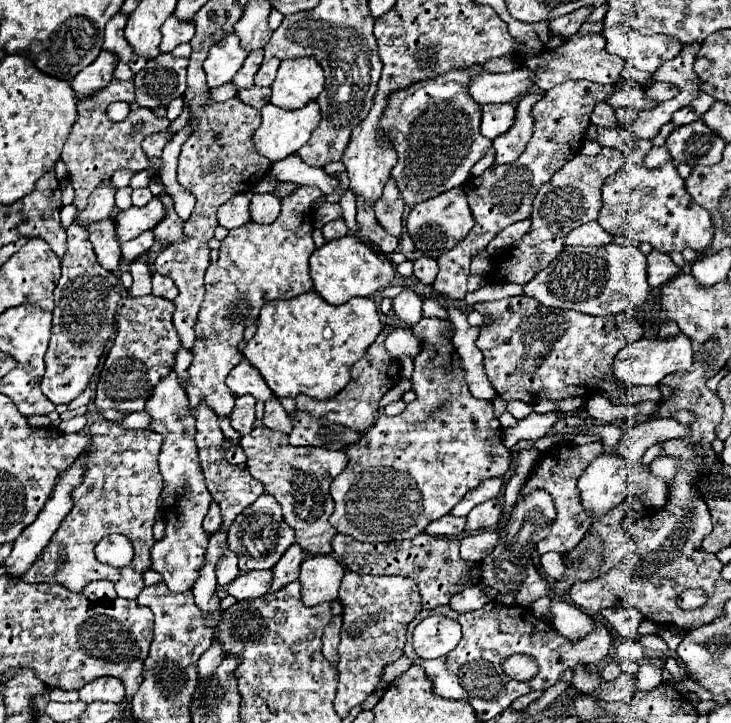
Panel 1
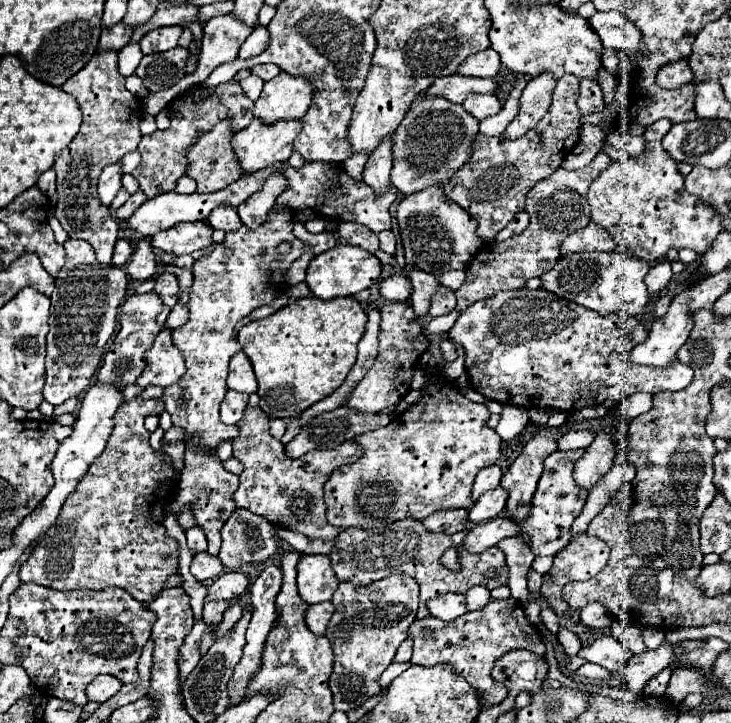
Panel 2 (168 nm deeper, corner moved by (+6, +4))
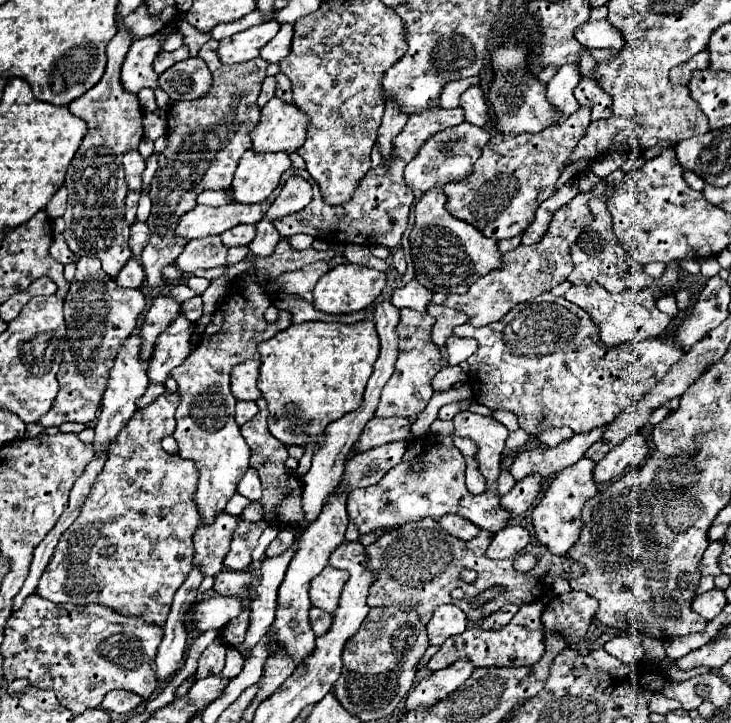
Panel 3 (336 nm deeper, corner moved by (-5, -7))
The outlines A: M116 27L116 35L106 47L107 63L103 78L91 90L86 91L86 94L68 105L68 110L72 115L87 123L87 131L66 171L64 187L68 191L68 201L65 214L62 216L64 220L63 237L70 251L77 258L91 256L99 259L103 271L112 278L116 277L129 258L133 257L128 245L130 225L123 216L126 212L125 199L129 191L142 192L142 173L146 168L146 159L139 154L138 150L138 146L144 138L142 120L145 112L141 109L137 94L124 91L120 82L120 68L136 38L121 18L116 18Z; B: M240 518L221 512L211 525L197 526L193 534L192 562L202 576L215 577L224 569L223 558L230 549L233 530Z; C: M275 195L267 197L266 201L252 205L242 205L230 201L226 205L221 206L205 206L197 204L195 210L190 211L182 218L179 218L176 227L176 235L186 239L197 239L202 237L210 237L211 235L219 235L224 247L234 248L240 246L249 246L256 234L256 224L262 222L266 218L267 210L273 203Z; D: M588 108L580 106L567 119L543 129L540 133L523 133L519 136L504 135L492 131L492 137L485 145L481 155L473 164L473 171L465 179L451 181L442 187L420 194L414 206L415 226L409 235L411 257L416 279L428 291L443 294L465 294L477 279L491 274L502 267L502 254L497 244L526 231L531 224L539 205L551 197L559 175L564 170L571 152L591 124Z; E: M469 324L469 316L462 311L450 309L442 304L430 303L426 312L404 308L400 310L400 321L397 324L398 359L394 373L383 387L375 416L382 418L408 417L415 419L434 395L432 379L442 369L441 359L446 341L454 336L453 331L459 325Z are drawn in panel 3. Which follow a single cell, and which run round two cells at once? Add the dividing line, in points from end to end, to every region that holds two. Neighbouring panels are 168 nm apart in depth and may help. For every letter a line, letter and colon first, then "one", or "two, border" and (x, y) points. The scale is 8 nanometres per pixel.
A: two, border (137, 148), (132, 147), (121, 160), (126, 185), (130, 190)
B: one
C: two, border (255, 225), (242, 223), (231, 226), (220, 236)
D: two, border (443, 188), (445, 207), (453, 216), (468, 222), (483, 235), (498, 241)
E: two, border (425, 312), (435, 321), (431, 327), (431, 339), (442, 351)

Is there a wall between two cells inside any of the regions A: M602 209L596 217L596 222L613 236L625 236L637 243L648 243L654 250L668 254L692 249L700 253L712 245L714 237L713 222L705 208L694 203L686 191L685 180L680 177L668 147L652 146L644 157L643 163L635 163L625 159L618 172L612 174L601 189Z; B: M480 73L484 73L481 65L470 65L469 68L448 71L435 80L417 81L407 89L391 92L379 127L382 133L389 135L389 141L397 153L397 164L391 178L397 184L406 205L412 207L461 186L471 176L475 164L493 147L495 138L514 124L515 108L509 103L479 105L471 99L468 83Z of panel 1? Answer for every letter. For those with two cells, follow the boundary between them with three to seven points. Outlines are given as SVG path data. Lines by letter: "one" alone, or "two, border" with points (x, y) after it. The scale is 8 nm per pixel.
A: two, border (671, 161), (652, 168), (643, 162)
B: two, border (481, 105), (480, 132), (492, 141)

